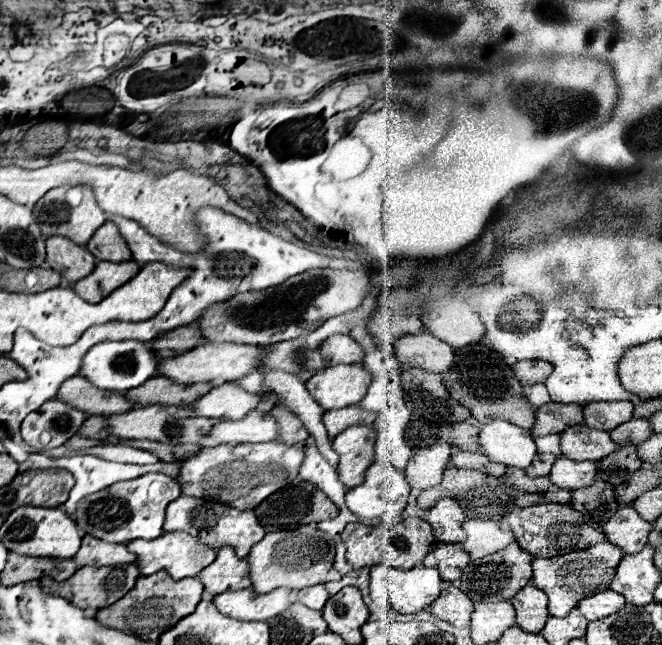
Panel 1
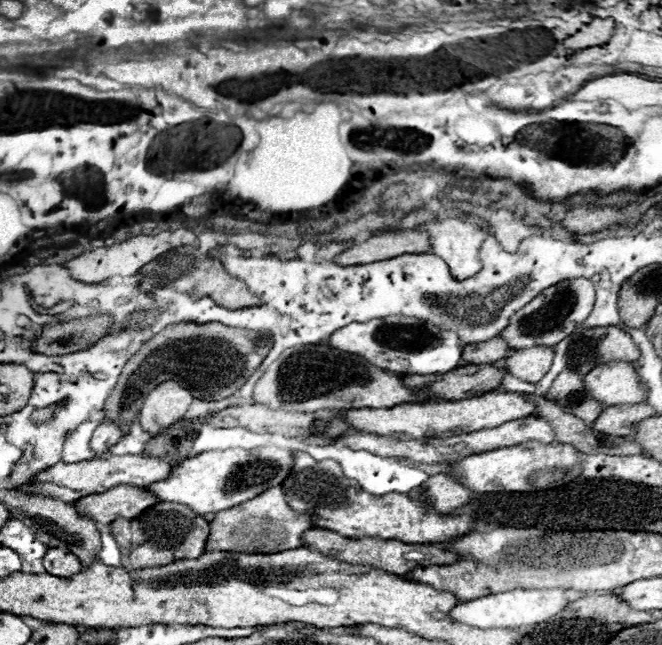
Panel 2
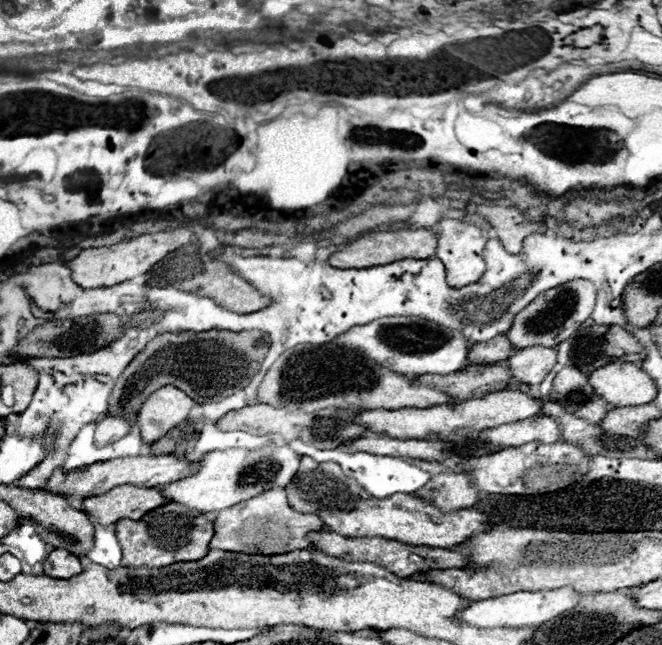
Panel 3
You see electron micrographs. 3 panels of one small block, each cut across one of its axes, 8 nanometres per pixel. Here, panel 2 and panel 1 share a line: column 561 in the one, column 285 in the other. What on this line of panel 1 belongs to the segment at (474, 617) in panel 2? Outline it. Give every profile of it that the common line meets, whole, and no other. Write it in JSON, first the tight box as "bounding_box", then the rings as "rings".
{"bounding_box":[214,588,292,622],"rings":[[[252,588],[236,590],[236,592],[224,592],[214,596],[214,602],[218,610],[230,618],[244,620],[244,622],[262,622],[270,620],[292,604],[288,588],[276,588],[268,594],[256,594]]]}

